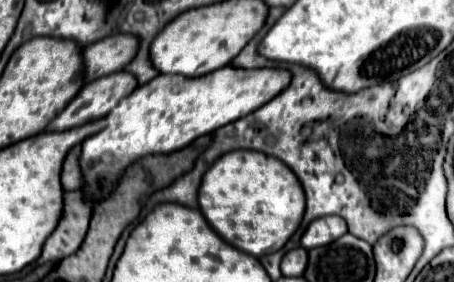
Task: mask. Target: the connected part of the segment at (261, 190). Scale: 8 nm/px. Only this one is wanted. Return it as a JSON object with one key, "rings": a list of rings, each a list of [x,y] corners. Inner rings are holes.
{"rings":[[[232,150],[220,156],[202,178],[200,210],[232,246],[256,258],[280,250],[302,222],[306,198],[296,174],[276,156],[258,150]]]}

